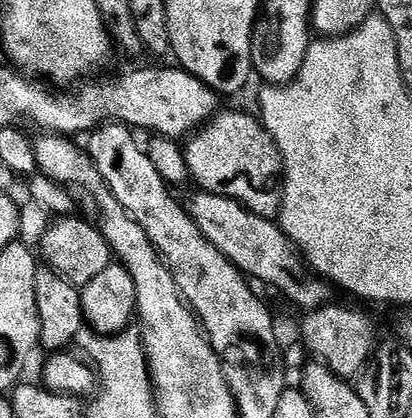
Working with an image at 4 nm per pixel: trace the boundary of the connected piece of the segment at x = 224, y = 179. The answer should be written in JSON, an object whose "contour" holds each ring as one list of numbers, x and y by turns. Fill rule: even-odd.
{"contour":[[223,111,187,140,184,156,191,182,201,191,238,201,258,217,275,220,284,205,284,159,278,145,255,114]]}

